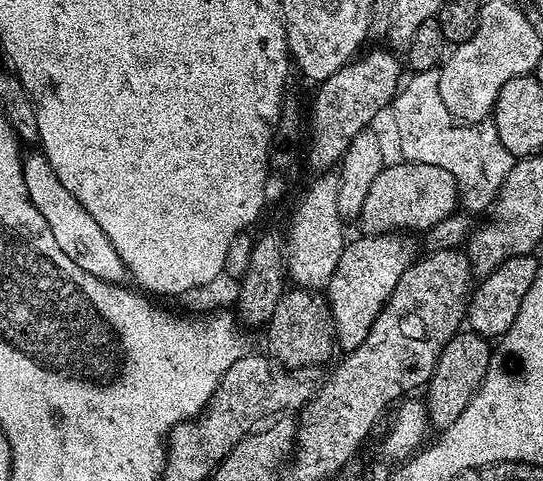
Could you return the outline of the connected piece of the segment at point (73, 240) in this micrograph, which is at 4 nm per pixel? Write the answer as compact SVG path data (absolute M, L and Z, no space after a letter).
M41 153L24 154L23 176L29 199L33 201L33 205L41 213L41 217L45 217L45 225L49 225L53 237L57 240L57 246L61 248L61 253L65 253L65 257L69 257L69 261L73 261L73 265L85 269L85 273L89 273L93 277L104 279L106 283L126 284L129 279L128 269L121 261L117 251L113 249L109 237L105 237L101 225L97 225L97 221L93 221L93 217L85 209L85 205L81 205L81 201L77 201L77 197L73 197L73 193L69 193L69 189L65 189L65 185L61 185L61 177L57 177L57 173L53 173L53 165L46 157Z

